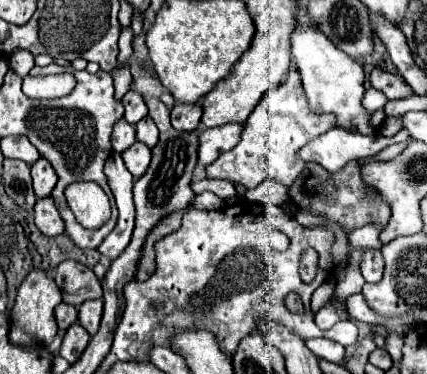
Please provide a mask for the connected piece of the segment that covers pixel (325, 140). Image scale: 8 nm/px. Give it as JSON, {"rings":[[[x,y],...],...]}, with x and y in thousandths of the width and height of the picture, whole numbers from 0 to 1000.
{"rings":[[[775,342],[761,358],[728,374],[714,396],[705,396],[700,417],[714,433],[742,433],[766,460],[794,460],[794,449],[813,444],[831,422],[878,417],[906,390],[946,380],[960,366],[953,348],[941,345],[920,366],[874,358],[850,364],[831,353],[813,353],[808,342]]]}

